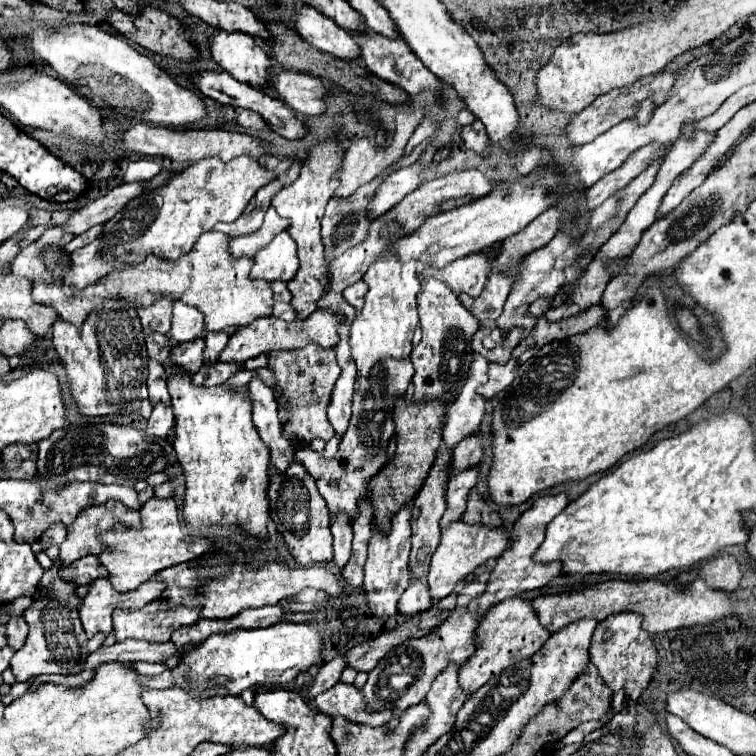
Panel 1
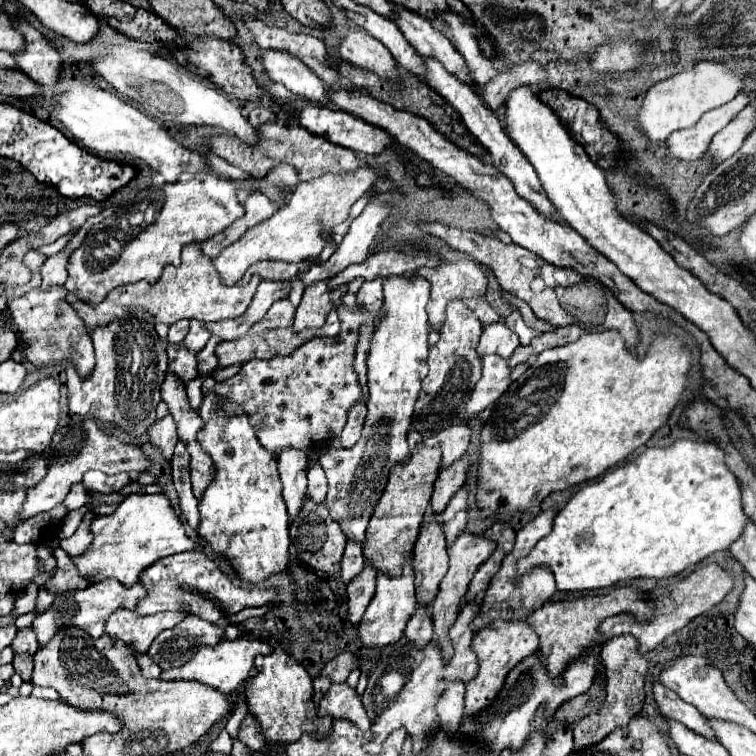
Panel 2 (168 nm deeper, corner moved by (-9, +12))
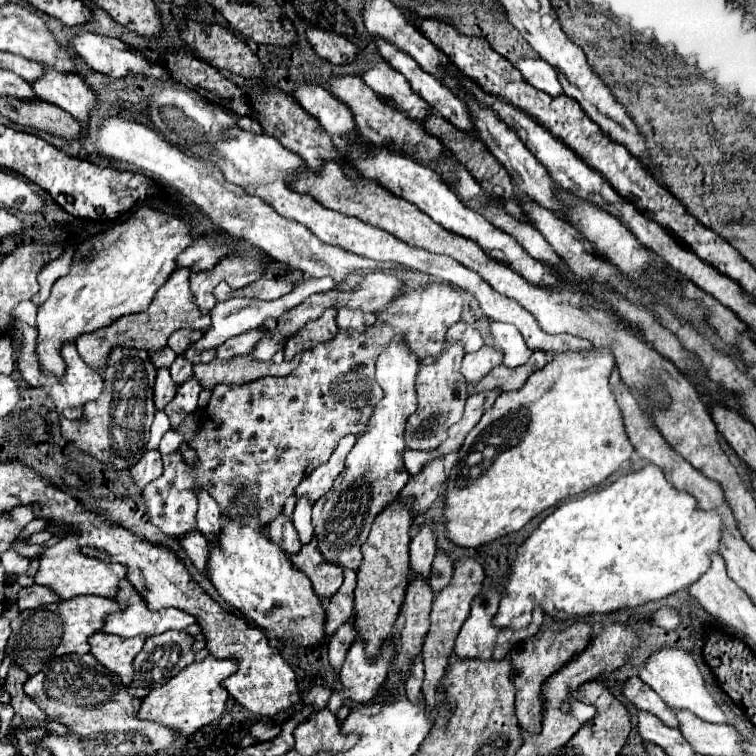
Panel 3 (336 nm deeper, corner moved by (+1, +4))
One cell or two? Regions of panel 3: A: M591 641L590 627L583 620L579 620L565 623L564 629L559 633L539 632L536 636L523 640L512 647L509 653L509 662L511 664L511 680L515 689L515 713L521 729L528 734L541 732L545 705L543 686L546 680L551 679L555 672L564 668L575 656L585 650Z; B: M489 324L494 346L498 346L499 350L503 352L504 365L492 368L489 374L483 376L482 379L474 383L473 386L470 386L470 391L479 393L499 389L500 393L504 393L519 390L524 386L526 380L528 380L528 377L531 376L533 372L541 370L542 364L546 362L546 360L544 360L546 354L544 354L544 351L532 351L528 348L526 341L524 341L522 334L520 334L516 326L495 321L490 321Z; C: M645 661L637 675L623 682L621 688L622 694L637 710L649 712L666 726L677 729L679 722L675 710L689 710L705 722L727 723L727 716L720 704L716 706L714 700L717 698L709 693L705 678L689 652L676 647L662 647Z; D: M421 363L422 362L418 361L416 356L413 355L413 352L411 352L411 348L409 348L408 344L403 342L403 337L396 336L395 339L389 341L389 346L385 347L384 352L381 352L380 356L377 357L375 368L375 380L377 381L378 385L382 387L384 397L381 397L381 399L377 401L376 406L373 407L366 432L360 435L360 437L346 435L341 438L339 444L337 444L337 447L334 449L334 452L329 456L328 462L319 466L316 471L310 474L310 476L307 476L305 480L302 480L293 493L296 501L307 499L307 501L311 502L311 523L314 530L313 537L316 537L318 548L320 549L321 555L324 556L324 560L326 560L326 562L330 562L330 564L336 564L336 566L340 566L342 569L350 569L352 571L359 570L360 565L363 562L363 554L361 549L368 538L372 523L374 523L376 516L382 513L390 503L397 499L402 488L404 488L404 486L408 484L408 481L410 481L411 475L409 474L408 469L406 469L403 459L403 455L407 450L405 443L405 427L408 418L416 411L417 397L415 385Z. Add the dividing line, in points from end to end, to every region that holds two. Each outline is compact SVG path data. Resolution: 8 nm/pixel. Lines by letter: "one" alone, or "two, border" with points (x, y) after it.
A: one
B: two, border (533, 351), (526, 363), (512, 367), (504, 365)
C: two, border (637, 674), (668, 706), (675, 709)
D: two, border (357, 437), (354, 445), (345, 457), (343, 470), (336, 477), (332, 487), (312, 505)

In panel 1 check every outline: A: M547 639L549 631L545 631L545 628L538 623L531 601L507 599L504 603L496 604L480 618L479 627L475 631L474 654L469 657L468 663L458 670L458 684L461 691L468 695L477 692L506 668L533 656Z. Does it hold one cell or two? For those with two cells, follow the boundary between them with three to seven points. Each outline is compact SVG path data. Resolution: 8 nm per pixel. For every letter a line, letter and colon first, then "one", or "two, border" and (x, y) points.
A: one

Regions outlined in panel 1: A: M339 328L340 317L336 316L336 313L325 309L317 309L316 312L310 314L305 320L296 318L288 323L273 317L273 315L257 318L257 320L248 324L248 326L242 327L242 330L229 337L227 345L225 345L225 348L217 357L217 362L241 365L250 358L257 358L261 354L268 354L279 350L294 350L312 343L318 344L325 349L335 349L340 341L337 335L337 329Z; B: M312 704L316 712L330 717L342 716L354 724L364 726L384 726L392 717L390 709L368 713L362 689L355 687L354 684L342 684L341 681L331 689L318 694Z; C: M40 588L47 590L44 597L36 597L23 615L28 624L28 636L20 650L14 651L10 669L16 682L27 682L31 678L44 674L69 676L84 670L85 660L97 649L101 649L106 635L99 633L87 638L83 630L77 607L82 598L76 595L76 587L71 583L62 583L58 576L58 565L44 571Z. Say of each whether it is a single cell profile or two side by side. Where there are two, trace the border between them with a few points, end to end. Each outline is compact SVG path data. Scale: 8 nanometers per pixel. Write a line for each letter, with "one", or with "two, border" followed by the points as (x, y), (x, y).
A: one
B: one
C: one

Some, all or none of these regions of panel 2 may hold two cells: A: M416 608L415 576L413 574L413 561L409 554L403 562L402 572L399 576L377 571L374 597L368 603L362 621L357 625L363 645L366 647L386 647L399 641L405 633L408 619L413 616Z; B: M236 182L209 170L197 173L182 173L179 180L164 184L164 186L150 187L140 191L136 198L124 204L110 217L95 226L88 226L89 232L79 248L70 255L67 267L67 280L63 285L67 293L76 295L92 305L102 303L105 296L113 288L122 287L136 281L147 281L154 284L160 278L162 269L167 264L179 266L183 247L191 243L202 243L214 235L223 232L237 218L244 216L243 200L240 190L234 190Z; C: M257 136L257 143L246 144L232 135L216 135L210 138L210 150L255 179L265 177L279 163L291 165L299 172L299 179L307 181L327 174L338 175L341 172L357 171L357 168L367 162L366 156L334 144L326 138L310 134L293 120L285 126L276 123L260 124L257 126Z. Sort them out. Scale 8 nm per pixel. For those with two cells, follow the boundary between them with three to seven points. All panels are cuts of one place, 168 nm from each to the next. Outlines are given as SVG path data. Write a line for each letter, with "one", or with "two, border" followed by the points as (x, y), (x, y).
A: one
B: one
C: one

